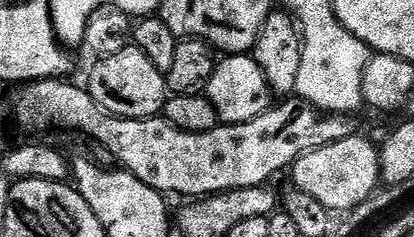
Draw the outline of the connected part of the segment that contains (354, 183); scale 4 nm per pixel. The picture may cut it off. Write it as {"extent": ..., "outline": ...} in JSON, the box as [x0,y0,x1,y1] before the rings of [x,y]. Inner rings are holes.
{"extent":[289,134,379,214],"outline":[[[352,134],[341,142],[321,146],[304,156],[298,156],[289,169],[289,177],[298,191],[317,198],[328,213],[346,214],[352,212],[361,202],[374,196],[379,179],[379,148],[367,141],[366,135]]]}

